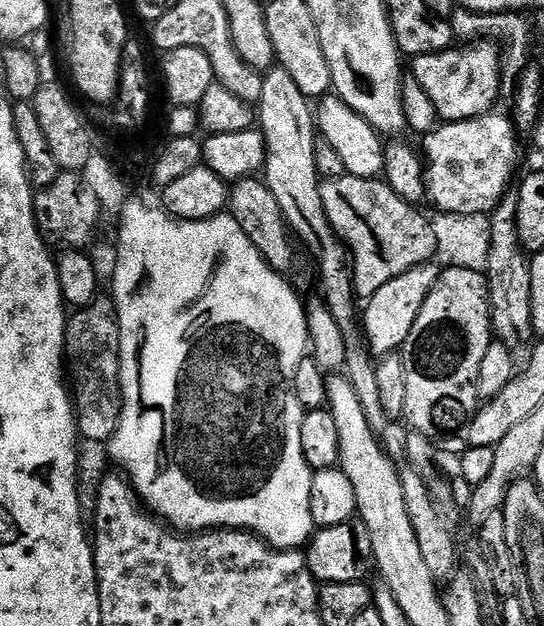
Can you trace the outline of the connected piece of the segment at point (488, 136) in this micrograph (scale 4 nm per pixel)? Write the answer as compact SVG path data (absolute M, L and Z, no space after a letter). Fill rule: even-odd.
M500 112L484 114L482 118L470 118L464 122L448 122L422 139L425 155L426 201L435 205L440 215L486 214L490 215L500 201L509 193L507 185L515 170L514 121Z

